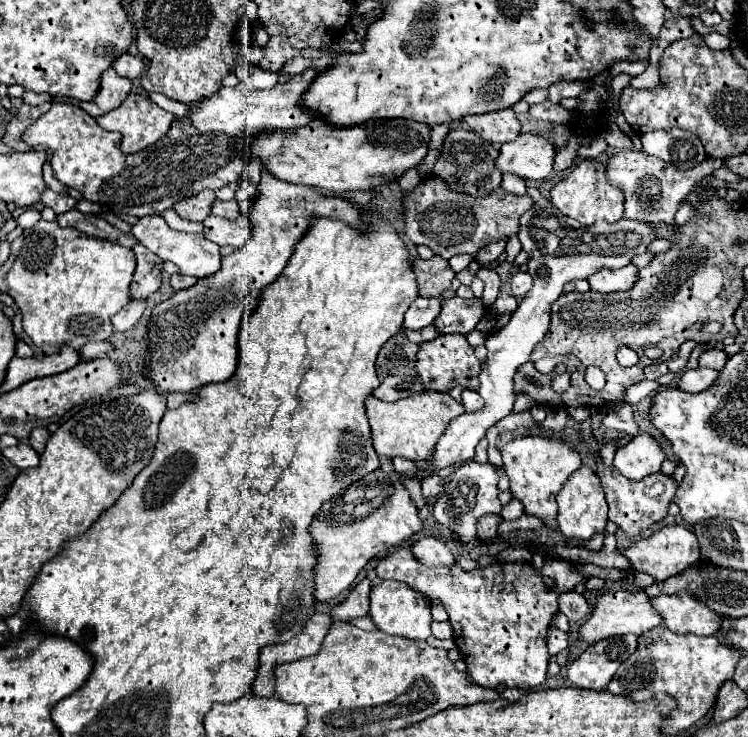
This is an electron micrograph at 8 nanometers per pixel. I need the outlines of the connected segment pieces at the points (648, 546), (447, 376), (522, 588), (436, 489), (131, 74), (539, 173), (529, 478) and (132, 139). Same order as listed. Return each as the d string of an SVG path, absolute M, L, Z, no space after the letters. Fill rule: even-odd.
M672 525L672 527L662 527L648 539L638 539L632 547L624 549L622 555L632 563L634 571L644 571L652 575L658 583L664 583L668 577L682 573L688 565L700 559L700 543L690 529L682 525Z
M440 335L432 341L420 343L416 371L418 371L418 377L424 383L424 387L432 389L432 391L450 391L456 385L476 389L478 387L480 361L476 359L474 347L470 347L466 337L462 337L462 335Z
M402 547L382 559L376 573L380 579L402 581L430 601L438 599L446 607L454 643L478 685L488 689L498 689L500 685L508 689L534 689L546 681L550 659L546 633L552 617L558 613L558 597L586 581L572 563L564 559L546 559L542 571L538 571L532 563L518 561L500 565L500 569L474 569L466 575L452 575L452 567L414 567L414 561L410 547ZM542 577L556 581L552 591L546 589Z
M432 475L430 479L424 479L424 483L422 483L424 499L438 497L442 493L442 489L444 489L444 479L440 475Z
M124 53L122 57L118 57L114 61L114 71L120 75L120 77L126 77L126 79L136 79L142 75L144 71L144 63L140 57L134 57L130 53Z
M518 135L518 139L504 143L496 159L502 173L518 175L524 181L544 181L554 165L554 145L542 135Z
M516 437L514 441L506 443L500 453L506 465L506 475L510 477L512 495L524 503L528 515L536 515L548 527L556 529L556 493L562 489L566 479L582 465L580 455L568 443L546 437Z
M130 93L130 95L126 97L126 101L124 101L118 109L112 109L110 113L98 117L96 121L98 121L98 125L100 125L102 129L122 133L122 145L120 145L120 147L122 147L124 153L136 153L136 151L146 149L148 145L156 143L158 139L162 139L162 137L168 133L168 129L170 129L170 125L172 125L172 121L174 121L174 115L168 113L168 111L164 111L164 109L160 109L160 107L158 107L156 103L152 103L148 97Z

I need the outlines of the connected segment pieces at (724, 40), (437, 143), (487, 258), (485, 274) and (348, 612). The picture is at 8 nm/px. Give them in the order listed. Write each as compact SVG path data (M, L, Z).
M710 33L710 35L704 37L704 41L706 41L706 45L710 49L716 49L716 51L722 51L722 49L730 47L730 37L720 35L720 33Z
M446 124L432 127L428 147L434 150L441 149L444 137L449 133L449 131L450 131L449 125Z
M498 241L498 243L488 243L484 249L478 251L478 257L476 261L480 265L490 265L494 261L498 261L498 257L504 253L504 241Z
M480 267L476 273L478 279L484 281L484 291L482 294L482 301L488 306L492 306L496 301L500 289L500 277L492 267Z
M362 579L352 591L350 595L344 599L344 603L336 605L332 609L332 617L334 621L350 621L354 617L364 617L370 611L370 601L368 601L368 593L372 589L372 583L368 579Z

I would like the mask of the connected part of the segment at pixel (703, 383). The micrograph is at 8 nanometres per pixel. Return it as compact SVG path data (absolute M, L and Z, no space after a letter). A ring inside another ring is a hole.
M698 367L694 371L684 371L680 381L678 381L678 389L688 391L688 393L700 393L708 387L714 385L714 381L718 379L720 371L716 369L708 369L708 367Z

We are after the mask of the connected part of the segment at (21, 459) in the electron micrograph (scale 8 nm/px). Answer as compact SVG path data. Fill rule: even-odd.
M18 443L16 447L6 447L2 449L2 455L10 459L10 463L14 463L20 471L28 467L36 467L40 461L40 455L26 443Z

